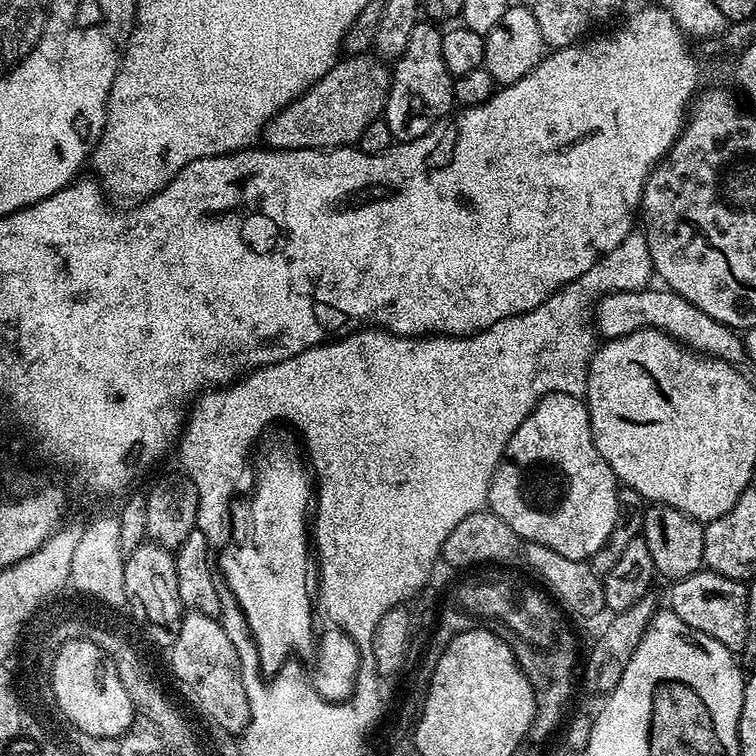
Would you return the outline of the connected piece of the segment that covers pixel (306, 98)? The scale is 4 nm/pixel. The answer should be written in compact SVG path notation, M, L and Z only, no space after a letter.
M372 54L346 56L337 59L336 65L326 75L319 77L316 83L309 84L308 89L301 92L297 100L287 101L276 115L268 119L262 131L262 140L267 147L282 152L299 148L347 148L359 141L362 130L366 130L370 122L381 119L384 104L388 101L389 65Z

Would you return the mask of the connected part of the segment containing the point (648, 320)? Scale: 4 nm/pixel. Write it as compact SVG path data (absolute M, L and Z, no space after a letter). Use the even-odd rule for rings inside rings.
M664 286L652 287L637 288L634 292L611 292L596 301L594 320L598 325L599 335L605 341L629 336L643 328L656 328L659 332L664 332L672 339L680 341L685 348L699 352L702 356L724 360L739 369L745 367L744 341L733 329L710 318L710 314L698 310L698 306L694 306L691 300L682 298L677 292Z

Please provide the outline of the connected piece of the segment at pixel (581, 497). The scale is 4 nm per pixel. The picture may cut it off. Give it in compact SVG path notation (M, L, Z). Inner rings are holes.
M550 392L536 403L534 410L514 430L502 458L492 475L487 507L521 541L544 544L566 558L587 561L604 547L618 515L616 489L618 481L602 458L592 437L588 405L579 396Z

